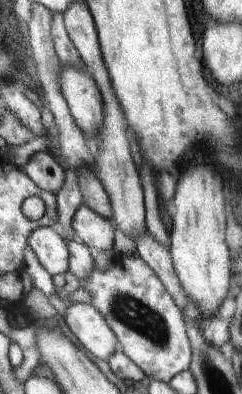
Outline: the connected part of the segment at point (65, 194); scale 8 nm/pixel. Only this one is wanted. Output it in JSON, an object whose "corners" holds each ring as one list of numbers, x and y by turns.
{"corners":[[64,170,65,182,61,186,61,190,56,193,57,205,60,215,55,218,63,226,63,230,67,232,65,240,68,242,71,238,76,238,73,232,71,222,75,214,75,210,81,206,83,202,81,190,79,190,79,180,74,170]]}

